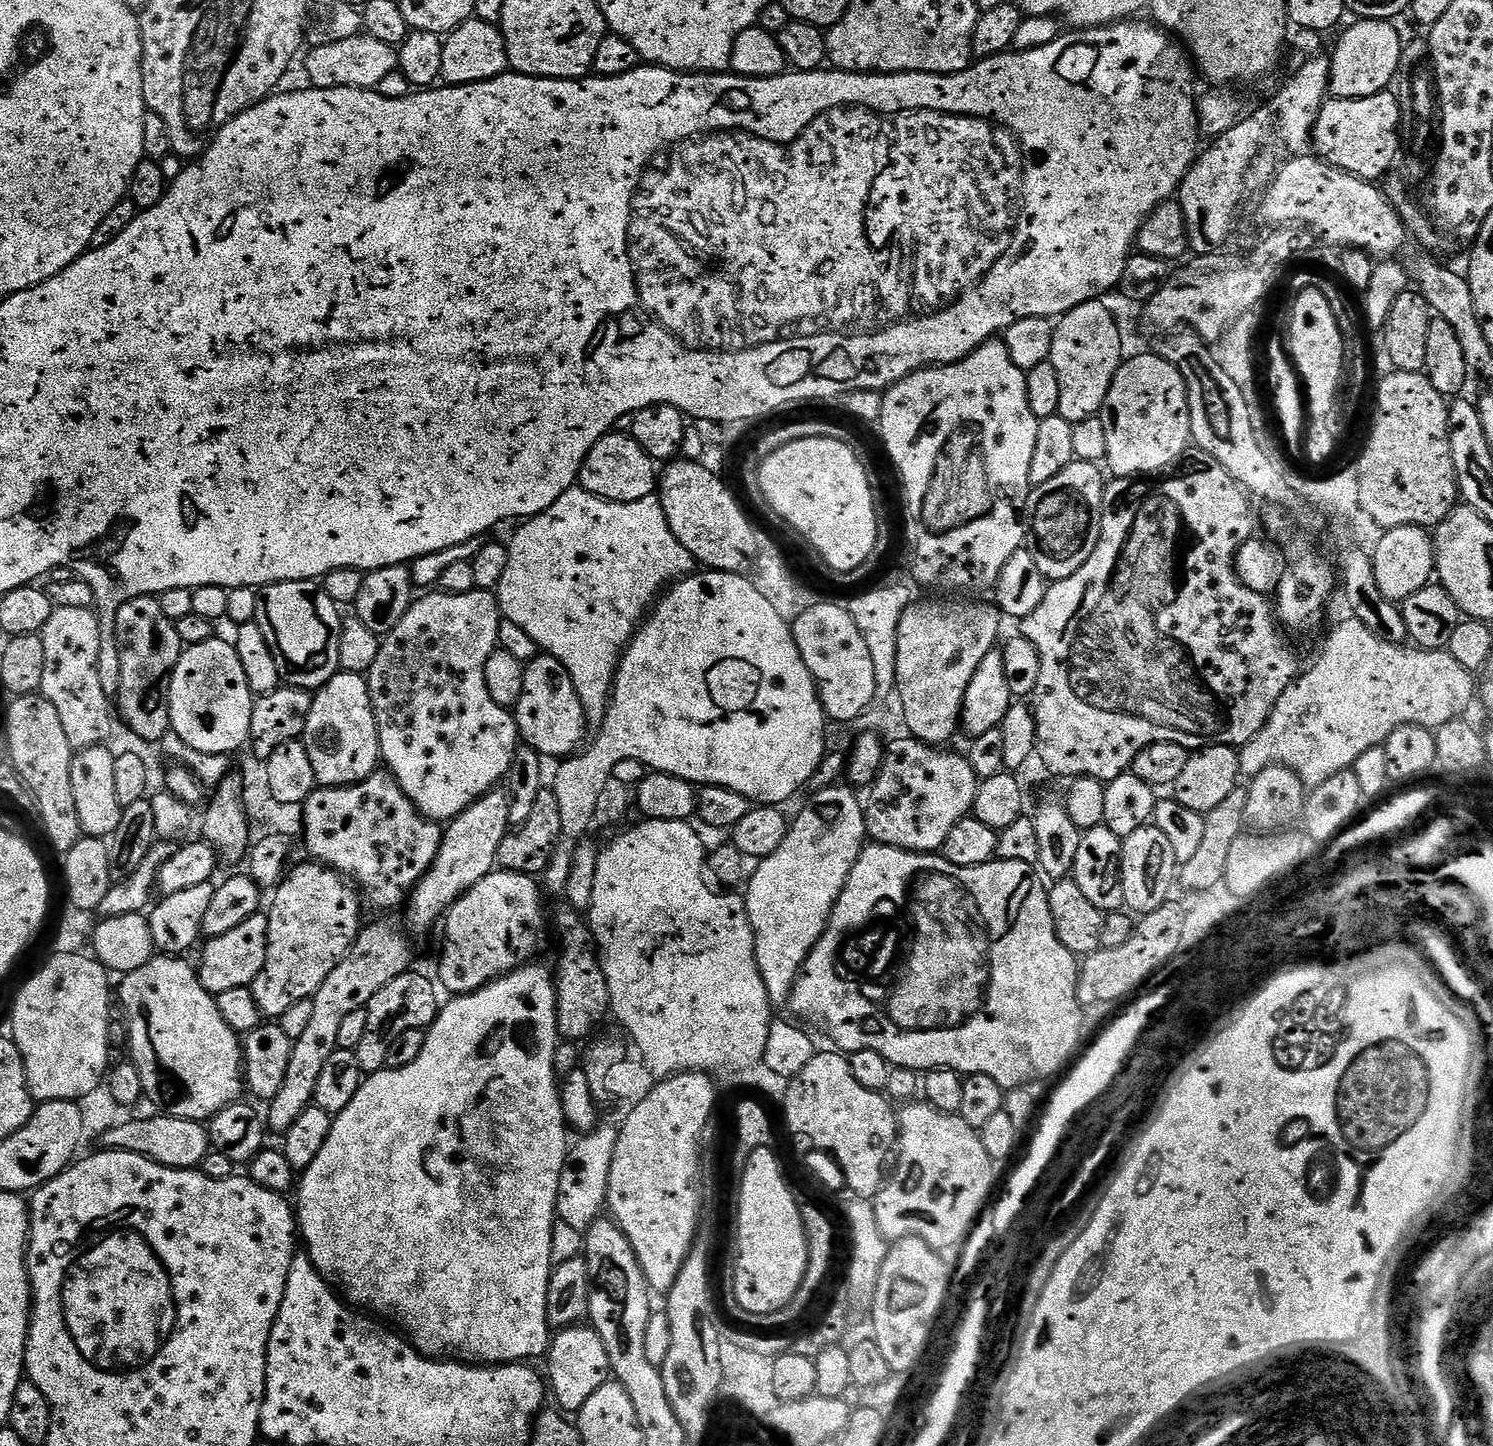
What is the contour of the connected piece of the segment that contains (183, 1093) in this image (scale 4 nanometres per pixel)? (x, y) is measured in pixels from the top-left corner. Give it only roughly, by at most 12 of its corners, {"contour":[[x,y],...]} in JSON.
{"contour":[[187,959],[120,984],[144,1095],[207,1122],[245,1095],[241,1037]]}

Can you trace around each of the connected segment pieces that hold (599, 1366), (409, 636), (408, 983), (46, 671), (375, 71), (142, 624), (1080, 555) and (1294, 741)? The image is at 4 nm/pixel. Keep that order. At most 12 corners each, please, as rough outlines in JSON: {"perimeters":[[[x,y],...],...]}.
{"perimeters":[[[590,1326],[551,1337],[546,1384],[564,1414],[609,1383],[610,1358]],[[429,591],[366,674],[380,758],[451,822],[512,771],[495,591]],[[417,970],[386,982],[354,1050],[371,1074],[406,1030],[440,1015],[438,988]],[[53,607],[39,695],[74,750],[104,744],[114,708],[98,678],[92,608]],[[361,34],[312,48],[313,88],[371,88],[398,68],[393,45]],[[154,596],[114,615],[118,716],[144,740],[170,732],[166,689],[180,660]],[[1075,459],[1031,489],[1045,580],[1086,566],[1102,534],[1101,465]],[[1355,618],[1239,749],[1313,790],[1477,695],[1447,650]]]}

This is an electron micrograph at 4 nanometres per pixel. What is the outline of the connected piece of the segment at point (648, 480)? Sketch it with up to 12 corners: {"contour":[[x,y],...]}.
{"contour":[[613,430],[584,459],[578,484],[603,500],[657,491],[658,464]]}

